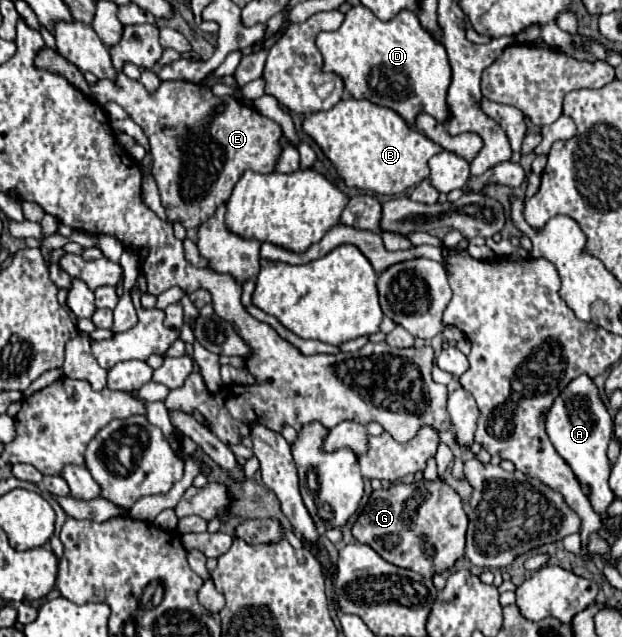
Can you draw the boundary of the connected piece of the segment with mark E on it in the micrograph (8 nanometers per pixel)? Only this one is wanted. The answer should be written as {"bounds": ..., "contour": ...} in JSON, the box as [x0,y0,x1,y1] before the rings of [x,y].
{"bounds":[35,46,281,228],"contour":[[[47,46],[35,56],[35,66],[47,72],[61,74],[71,86],[81,90],[85,96],[93,96],[99,104],[117,102],[121,108],[127,110],[127,114],[143,128],[145,136],[149,138],[149,146],[153,152],[153,178],[157,182],[161,204],[167,212],[167,218],[169,222],[181,222],[185,228],[197,228],[203,222],[207,222],[207,218],[215,212],[215,208],[227,202],[235,182],[241,178],[245,170],[251,168],[253,172],[259,172],[259,174],[273,172],[273,166],[281,154],[279,124],[261,116],[255,108],[245,106],[233,96],[219,98],[205,86],[197,88],[193,94],[179,94],[179,82],[161,82],[155,94],[147,94],[141,82],[127,78],[123,72],[119,72],[113,80],[101,78],[95,84],[89,84],[83,72],[71,60],[59,54],[59,50],[53,50]]]}

